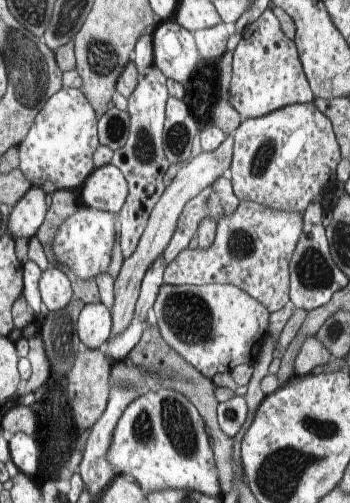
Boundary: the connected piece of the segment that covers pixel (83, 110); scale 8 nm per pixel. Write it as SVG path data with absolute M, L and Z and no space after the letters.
M63 87L54 97L48 98L47 104L40 110L39 116L35 118L31 129L28 130L27 137L17 146L18 156L20 156L18 169L32 187L41 187L44 182L52 182L57 190L76 190L84 185L97 166L94 161L98 149L96 117L94 107L80 89Z

